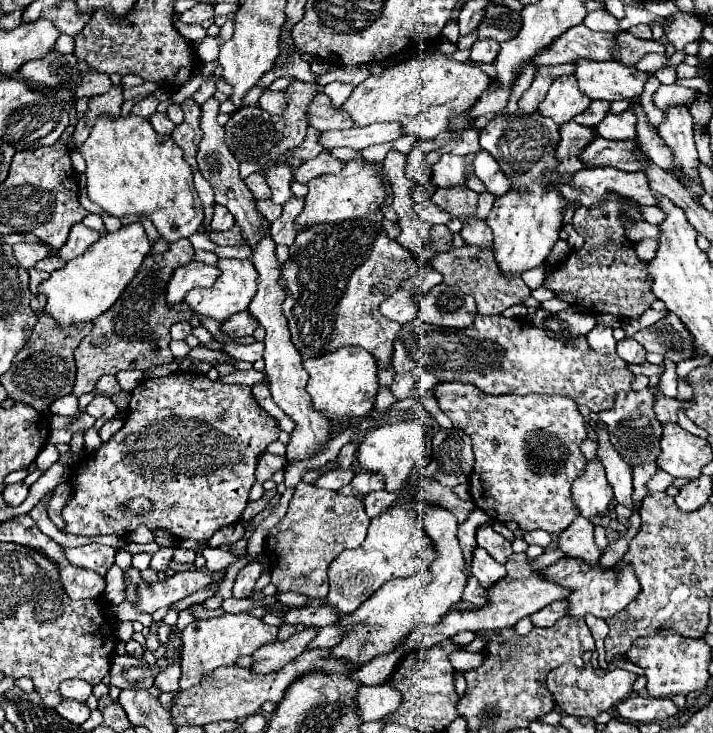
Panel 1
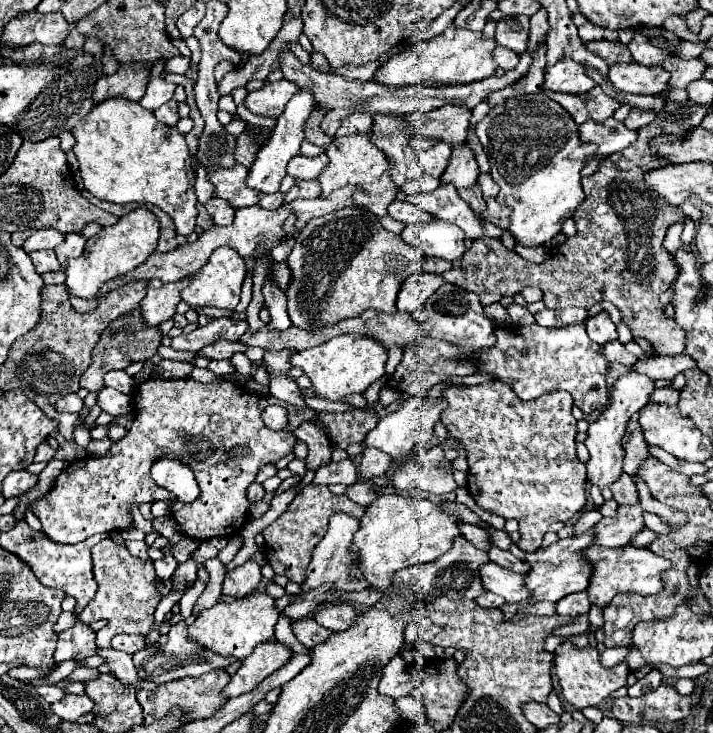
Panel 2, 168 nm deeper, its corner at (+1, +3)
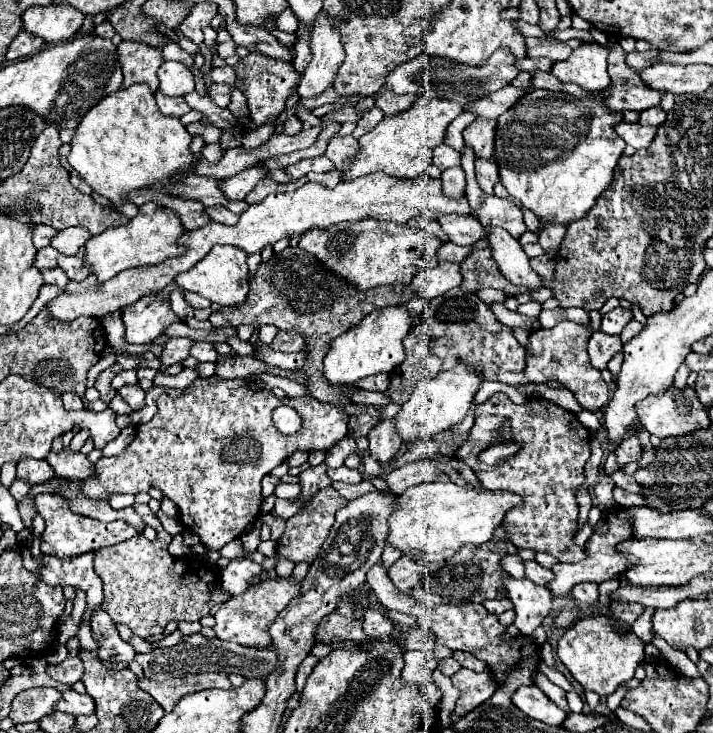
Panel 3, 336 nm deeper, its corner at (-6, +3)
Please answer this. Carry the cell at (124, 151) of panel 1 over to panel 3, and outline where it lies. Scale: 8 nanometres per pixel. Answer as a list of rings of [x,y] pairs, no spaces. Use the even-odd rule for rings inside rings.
[[[131,85],[127,89],[119,89],[111,95],[107,95],[101,103],[97,103],[93,109],[87,111],[87,115],[81,119],[81,123],[75,129],[75,137],[71,141],[71,153],[69,163],[75,171],[81,173],[81,177],[91,185],[91,189],[103,197],[107,197],[113,205],[127,203],[127,195],[137,189],[147,189],[153,185],[169,183],[175,175],[183,175],[193,169],[193,153],[189,149],[191,145],[191,133],[185,129],[185,125],[175,117],[165,117],[157,103],[155,95],[149,91],[147,85]]]

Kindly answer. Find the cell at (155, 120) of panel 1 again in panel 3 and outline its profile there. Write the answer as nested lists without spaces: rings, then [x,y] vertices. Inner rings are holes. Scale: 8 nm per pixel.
[[[157,91],[155,99],[157,99],[157,105],[159,105],[161,113],[167,115],[167,117],[181,117],[187,111],[191,111],[191,107],[185,103],[183,97],[167,97],[167,95]]]

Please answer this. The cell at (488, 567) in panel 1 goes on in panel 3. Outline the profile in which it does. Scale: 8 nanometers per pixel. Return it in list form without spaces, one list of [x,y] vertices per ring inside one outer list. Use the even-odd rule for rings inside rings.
[[[503,579],[507,597],[515,605],[515,625],[523,635],[531,635],[551,611],[551,593],[547,587],[539,587],[529,579]]]

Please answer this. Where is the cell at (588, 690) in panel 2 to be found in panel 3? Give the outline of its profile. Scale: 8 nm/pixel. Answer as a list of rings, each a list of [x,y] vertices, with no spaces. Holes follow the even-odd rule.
[[[591,615],[565,631],[565,635],[559,639],[557,655],[585,691],[593,691],[599,697],[605,697],[635,677],[635,667],[643,659],[643,647],[645,645],[635,637],[635,633],[621,631],[619,635],[609,617]]]

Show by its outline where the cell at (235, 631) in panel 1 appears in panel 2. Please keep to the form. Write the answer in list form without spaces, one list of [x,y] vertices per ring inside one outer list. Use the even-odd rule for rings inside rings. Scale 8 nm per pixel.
[[[252,593],[240,599],[234,599],[232,603],[216,603],[214,607],[200,613],[200,617],[194,621],[194,625],[188,627],[188,635],[196,643],[204,643],[204,647],[220,653],[220,655],[232,655],[236,659],[246,659],[256,645],[270,641],[274,637],[274,625],[280,617],[280,611],[276,609],[276,599],[266,593]]]

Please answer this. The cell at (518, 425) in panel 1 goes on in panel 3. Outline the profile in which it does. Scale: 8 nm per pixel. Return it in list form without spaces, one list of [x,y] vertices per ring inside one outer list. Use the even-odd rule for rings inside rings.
[[[495,393],[485,403],[473,405],[473,409],[475,425],[469,431],[469,439],[459,447],[457,459],[477,473],[481,487],[489,491],[505,489],[521,495],[523,503],[505,515],[503,525],[509,541],[519,549],[551,553],[561,563],[581,561],[583,549],[573,543],[573,535],[579,515],[577,491],[585,485],[583,467],[589,459],[589,431],[579,423],[575,413],[543,397],[515,405],[505,393]],[[503,423],[511,423],[511,443],[521,445],[521,449],[503,463],[485,465],[479,453],[495,443],[495,435],[499,435]]]

